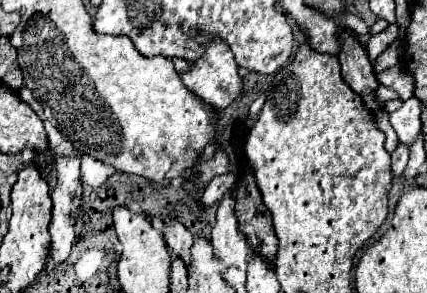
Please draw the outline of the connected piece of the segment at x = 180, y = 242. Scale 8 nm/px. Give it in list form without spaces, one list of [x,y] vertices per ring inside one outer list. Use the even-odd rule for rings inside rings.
[[[167,222],[165,224],[165,242],[175,258],[181,258],[189,270],[191,266],[191,246],[193,246],[193,234],[179,222]]]

